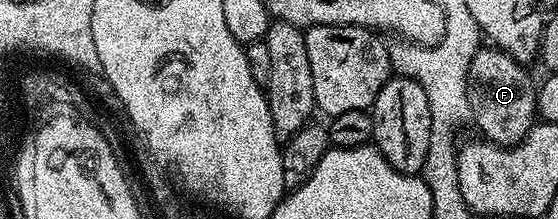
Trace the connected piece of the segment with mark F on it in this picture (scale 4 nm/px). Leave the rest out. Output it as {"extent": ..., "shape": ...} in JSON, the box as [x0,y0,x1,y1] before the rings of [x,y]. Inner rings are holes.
{"extent":[467,47,538,147],"shape":[[[482,47],[475,59],[471,59],[471,67],[467,71],[469,116],[472,124],[477,124],[481,132],[478,134],[484,140],[506,147],[517,145],[533,128],[538,116],[537,89],[525,69],[528,68],[522,62],[496,47]]]}

